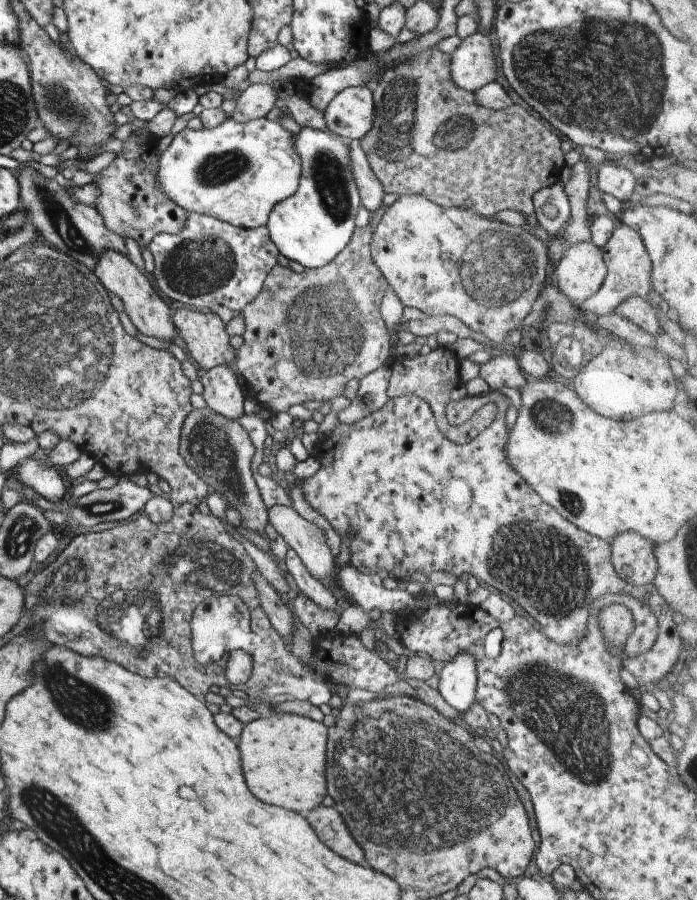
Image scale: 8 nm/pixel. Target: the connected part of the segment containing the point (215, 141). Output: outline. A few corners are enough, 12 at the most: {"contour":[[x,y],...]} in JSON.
{"contour":[[265,117],[173,135],[159,190],[185,212],[266,226],[297,188]]}

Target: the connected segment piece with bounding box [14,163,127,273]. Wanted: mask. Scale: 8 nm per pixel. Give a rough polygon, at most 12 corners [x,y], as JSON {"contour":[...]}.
{"contour":[[19,163],[20,208],[42,242],[92,273],[123,238],[94,207]]}

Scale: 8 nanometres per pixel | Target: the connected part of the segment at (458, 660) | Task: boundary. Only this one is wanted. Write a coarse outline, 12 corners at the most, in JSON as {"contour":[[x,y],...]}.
{"contour":[[457,652],[438,674],[437,692],[462,714],[473,704],[475,658]]}

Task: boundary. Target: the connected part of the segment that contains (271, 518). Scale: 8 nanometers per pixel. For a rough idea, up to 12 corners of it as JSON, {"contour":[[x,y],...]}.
{"contour":[[292,507],[266,509],[268,523],[307,572],[335,595],[335,558],[321,528]]}

